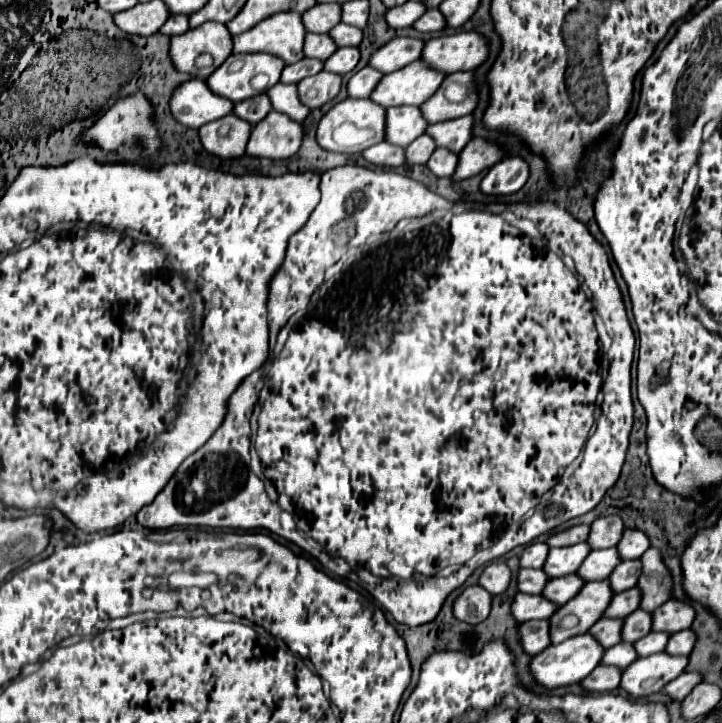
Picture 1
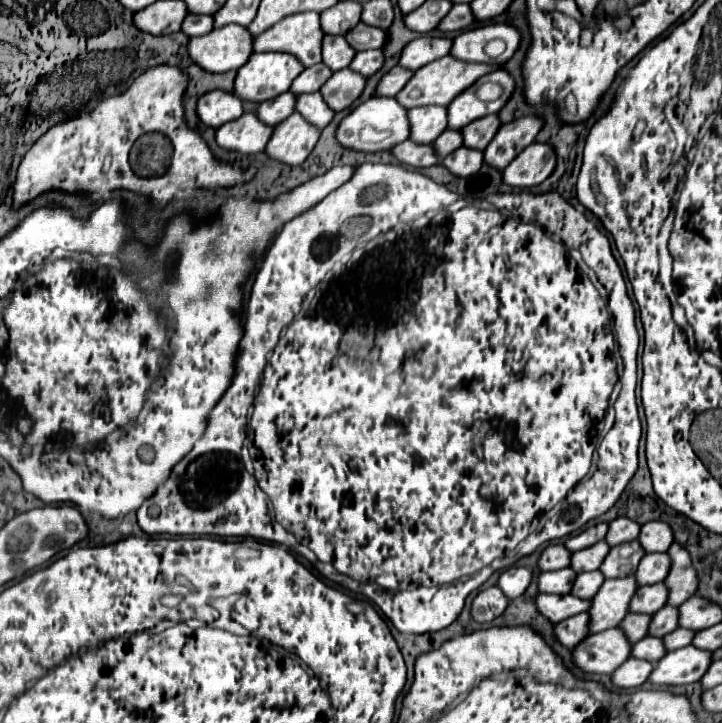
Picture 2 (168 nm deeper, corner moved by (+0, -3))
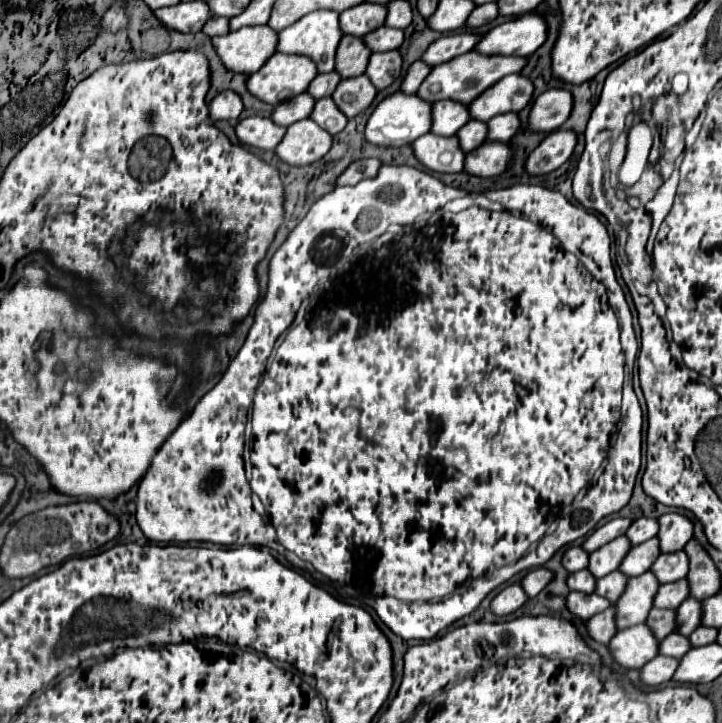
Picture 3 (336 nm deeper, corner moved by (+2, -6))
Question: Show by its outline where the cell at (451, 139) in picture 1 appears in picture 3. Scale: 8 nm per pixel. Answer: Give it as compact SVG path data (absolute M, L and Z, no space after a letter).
M514 112L510 114L498 114L492 120L488 120L488 132L486 132L486 142L490 140L504 140L510 142L510 138L516 134L520 120Z

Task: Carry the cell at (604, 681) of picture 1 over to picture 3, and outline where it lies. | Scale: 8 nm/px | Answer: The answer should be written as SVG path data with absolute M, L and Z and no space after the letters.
M656 656L654 660L650 660L648 664L644 664L638 672L640 672L640 680L646 686L658 686L662 682L668 682L674 674L678 666L676 658L668 658L668 656Z

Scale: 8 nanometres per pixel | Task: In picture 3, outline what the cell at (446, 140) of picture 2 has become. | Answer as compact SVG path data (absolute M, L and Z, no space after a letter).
M470 120L466 122L466 126L462 126L458 130L458 142L462 144L462 152L470 152L476 146L480 146L486 138L486 124L478 122L478 120Z

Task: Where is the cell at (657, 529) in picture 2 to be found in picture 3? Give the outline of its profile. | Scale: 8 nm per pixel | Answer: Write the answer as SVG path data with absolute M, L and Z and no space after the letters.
M664 514L658 518L658 524L662 552L678 552L692 538L692 522L680 514Z

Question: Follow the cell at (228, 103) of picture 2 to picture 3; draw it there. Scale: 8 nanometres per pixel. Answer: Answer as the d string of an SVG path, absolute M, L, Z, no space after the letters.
M224 90L210 102L210 118L218 120L238 120L242 112L242 100L236 92Z

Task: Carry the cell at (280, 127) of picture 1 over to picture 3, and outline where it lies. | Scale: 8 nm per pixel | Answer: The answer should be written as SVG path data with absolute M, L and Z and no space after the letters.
M306 118L286 128L286 136L274 150L278 158L290 166L306 166L320 160L332 146L332 136L314 120Z

